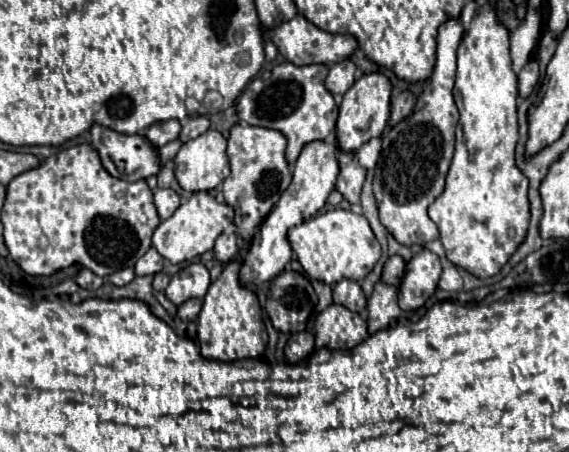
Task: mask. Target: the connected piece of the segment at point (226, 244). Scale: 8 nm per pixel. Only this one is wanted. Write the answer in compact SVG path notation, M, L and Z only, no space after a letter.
M225 231L217 237L215 245L213 245L213 253L215 253L215 259L221 261L221 263L227 263L231 261L239 251L239 241L237 241L237 235L235 233L229 233L225 235Z

